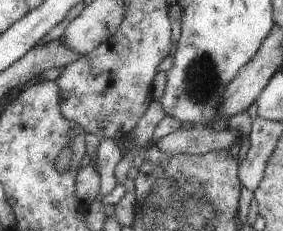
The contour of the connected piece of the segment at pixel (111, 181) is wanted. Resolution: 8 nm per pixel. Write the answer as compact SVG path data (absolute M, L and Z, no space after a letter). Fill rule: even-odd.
M102 138L97 151L97 172L102 179L100 199L111 193L117 186L116 165L123 159L121 149L112 138Z

